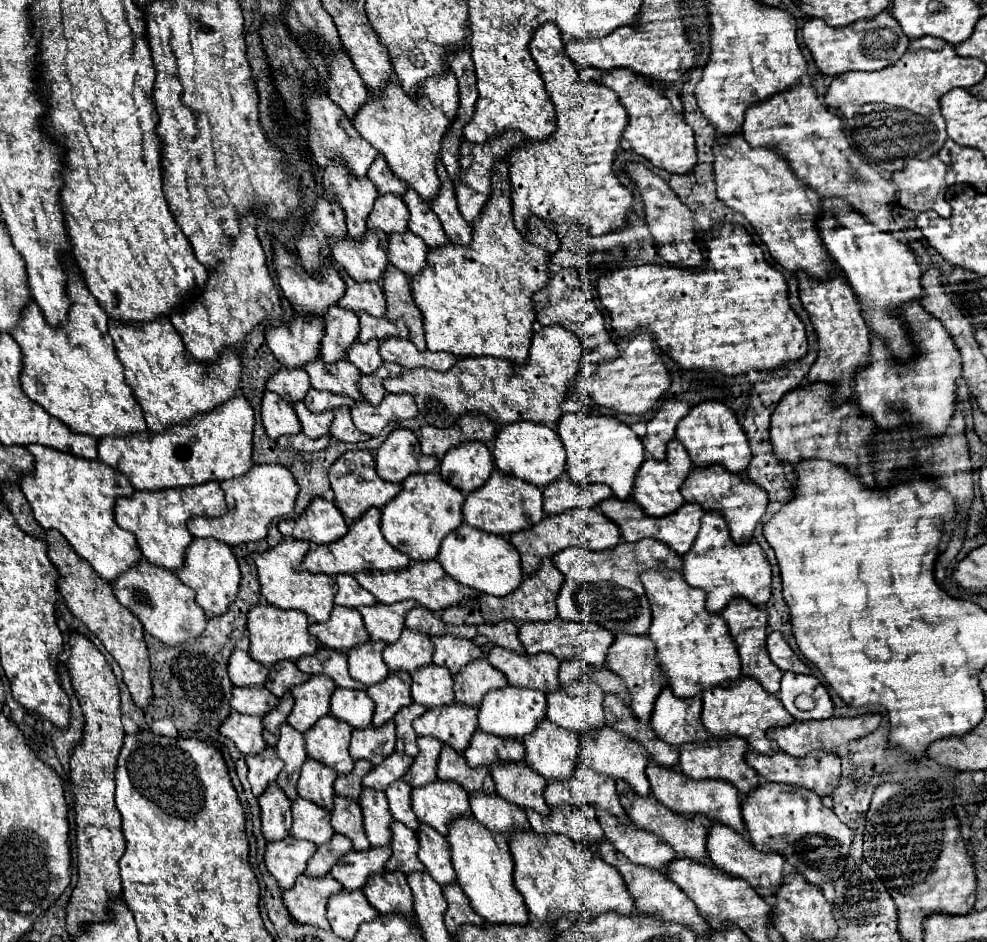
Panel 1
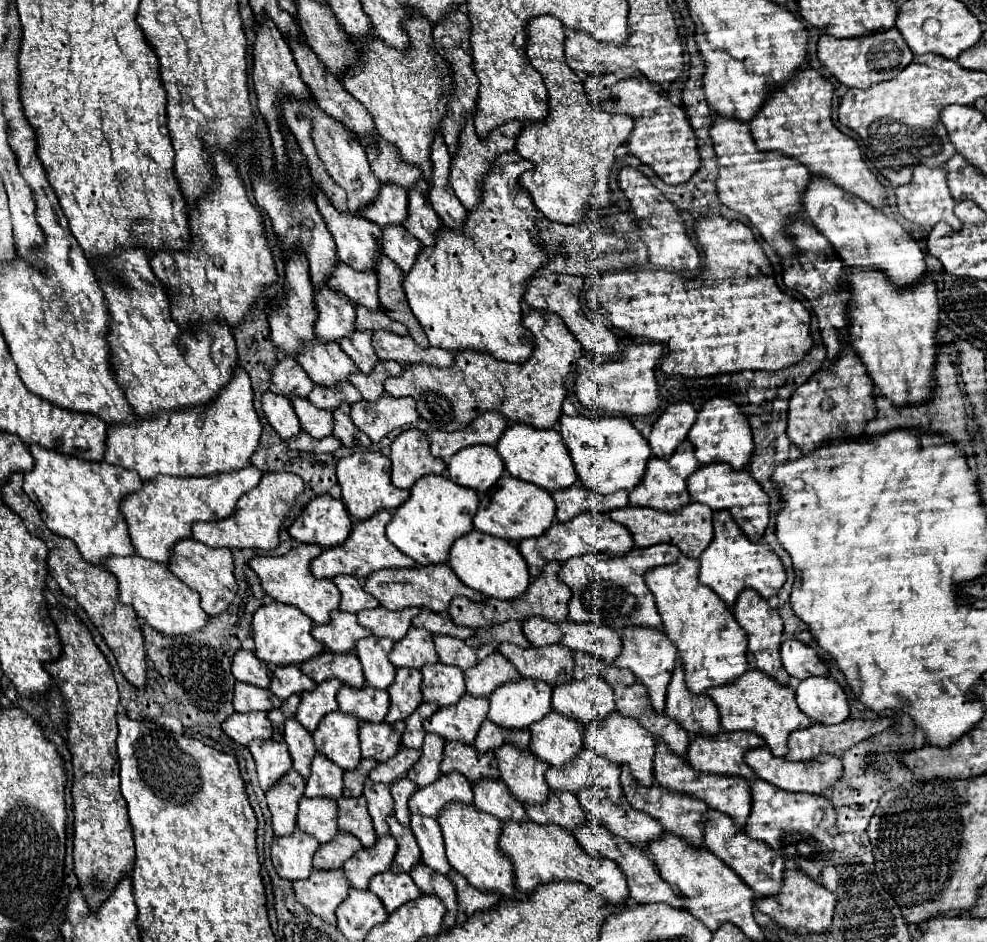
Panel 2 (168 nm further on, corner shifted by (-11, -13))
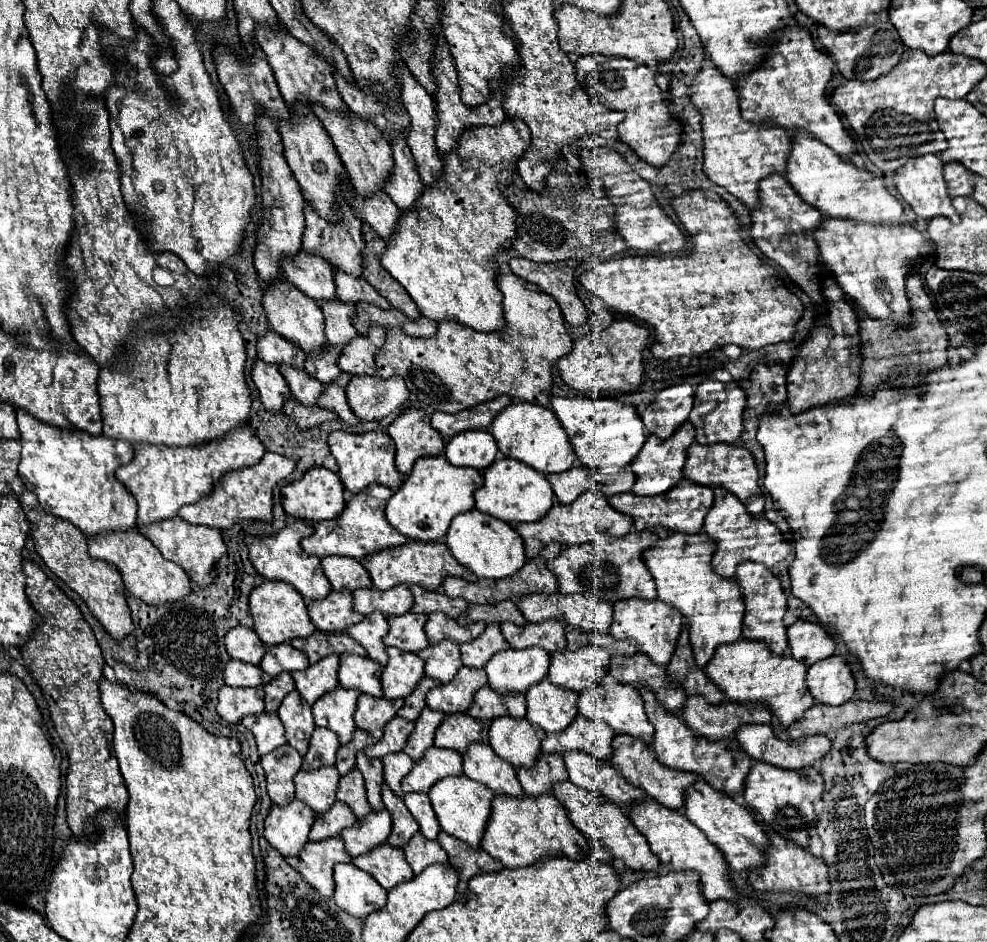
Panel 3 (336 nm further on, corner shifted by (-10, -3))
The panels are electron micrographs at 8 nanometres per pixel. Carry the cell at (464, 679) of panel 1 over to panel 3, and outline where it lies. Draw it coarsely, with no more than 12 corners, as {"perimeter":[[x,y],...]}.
{"perimeter":[[498,623],[460,645],[462,663],[482,669],[510,645]]}

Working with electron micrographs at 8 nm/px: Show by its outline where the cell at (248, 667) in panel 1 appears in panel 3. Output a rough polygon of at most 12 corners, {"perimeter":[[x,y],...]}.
{"perimeter":[[236,625],[226,633],[228,655],[258,665],[266,653],[254,629]]}

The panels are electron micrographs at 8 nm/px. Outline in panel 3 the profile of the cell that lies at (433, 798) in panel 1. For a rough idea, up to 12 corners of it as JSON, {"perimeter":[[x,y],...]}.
{"perimeter":[[432,745],[402,779],[402,791],[426,793],[462,775],[458,751]]}

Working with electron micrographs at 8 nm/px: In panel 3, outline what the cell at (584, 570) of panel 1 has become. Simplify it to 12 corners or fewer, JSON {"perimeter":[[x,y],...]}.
{"perimeter":[[568,545],[546,567],[558,591],[608,603],[656,599],[642,557],[594,557]]}

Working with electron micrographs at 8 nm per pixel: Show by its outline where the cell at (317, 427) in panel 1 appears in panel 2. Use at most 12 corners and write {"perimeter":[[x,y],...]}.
{"perimeter":[[307,399],[291,401],[303,431],[315,439],[333,433],[333,415]]}

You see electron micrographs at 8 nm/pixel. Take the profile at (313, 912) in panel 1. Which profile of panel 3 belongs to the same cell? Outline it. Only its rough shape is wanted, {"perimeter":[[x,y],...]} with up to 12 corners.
{"perimeter":[[340,837],[308,841],[286,861],[324,897],[332,897],[332,867],[352,857]]}

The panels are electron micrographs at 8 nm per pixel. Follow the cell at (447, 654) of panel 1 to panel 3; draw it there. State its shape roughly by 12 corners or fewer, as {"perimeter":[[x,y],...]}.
{"perimeter":[[444,613],[428,615],[424,631],[430,641],[472,639],[468,627]]}

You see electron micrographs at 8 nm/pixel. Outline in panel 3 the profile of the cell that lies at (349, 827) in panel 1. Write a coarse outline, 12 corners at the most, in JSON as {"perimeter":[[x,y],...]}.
{"perimeter":[[356,767],[340,779],[338,799],[358,819],[370,813]]}

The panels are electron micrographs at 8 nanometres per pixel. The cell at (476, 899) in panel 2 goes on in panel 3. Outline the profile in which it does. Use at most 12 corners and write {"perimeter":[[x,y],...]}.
{"perimeter":[[444,831],[438,843],[460,873],[458,895],[480,873],[500,871],[498,863],[482,849],[474,849]]}

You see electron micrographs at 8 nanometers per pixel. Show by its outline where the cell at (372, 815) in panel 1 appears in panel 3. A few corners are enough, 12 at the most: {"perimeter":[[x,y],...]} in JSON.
{"perimeter":[[362,751],[356,767],[364,775],[366,795],[372,809],[384,807],[380,797],[382,761]]}

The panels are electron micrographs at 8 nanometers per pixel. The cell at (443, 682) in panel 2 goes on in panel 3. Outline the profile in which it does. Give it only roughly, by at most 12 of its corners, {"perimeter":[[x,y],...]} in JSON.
{"perimeter":[[430,643],[418,655],[426,675],[452,681],[462,667],[458,643]]}

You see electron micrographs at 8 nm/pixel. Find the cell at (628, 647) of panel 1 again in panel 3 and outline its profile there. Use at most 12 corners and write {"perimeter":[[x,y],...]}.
{"perimeter":[[654,599],[614,603],[610,633],[666,665],[682,615]]}

